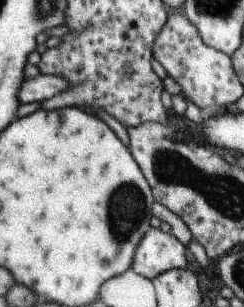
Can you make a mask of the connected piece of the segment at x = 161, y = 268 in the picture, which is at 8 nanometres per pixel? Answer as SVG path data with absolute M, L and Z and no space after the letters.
M150 228L137 244L129 269L147 280L169 270L186 269L185 248L185 242L175 240L172 234Z

